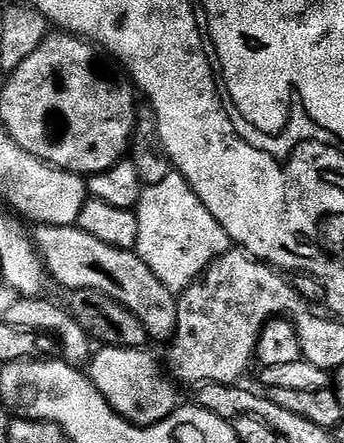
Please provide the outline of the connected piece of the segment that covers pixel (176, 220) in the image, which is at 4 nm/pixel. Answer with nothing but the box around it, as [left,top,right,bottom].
[136,172,231,292]

